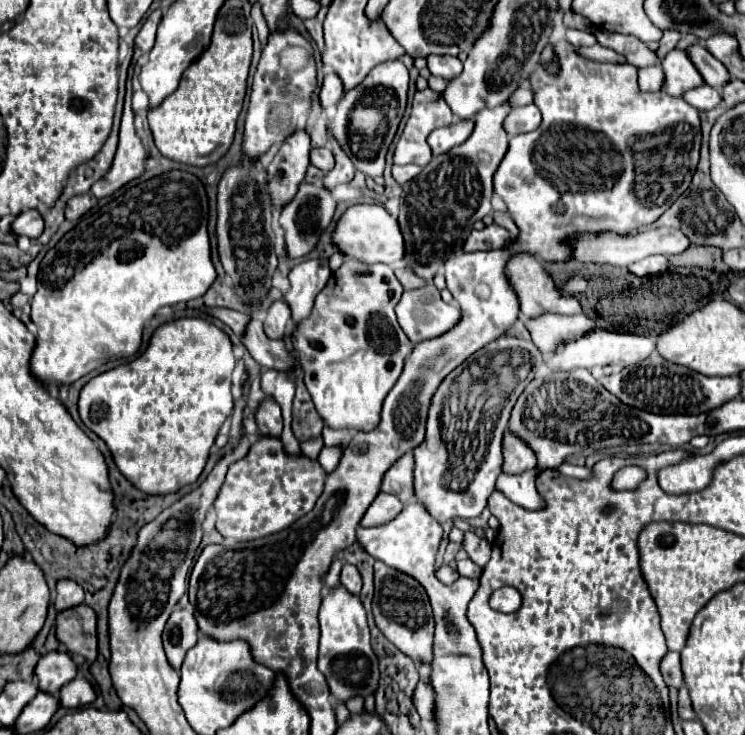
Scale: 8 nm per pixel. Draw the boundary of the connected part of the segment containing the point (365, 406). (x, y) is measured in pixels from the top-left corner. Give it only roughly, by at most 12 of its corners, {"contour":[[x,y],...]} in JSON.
{"contour":[[345,257],[291,343],[329,427],[371,431],[413,349],[391,267]]}

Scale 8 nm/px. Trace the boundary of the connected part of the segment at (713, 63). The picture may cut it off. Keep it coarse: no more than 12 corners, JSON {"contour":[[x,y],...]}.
{"contour":[[701,43],[687,51],[709,87],[721,91],[729,81],[721,65]]}

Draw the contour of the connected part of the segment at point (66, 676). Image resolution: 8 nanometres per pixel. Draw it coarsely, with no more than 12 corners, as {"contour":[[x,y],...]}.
{"contour":[[47,653],[35,667],[39,691],[49,695],[77,675],[67,653]]}

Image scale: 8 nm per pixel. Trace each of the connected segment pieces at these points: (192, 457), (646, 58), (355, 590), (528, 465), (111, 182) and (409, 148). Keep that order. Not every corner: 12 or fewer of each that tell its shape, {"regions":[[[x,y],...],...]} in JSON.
{"regions":[[[201,317],[93,377],[81,421],[149,495],[195,483],[233,413]],[[593,31],[599,45],[625,55],[635,67],[657,65],[637,37]],[[343,565],[341,585],[351,595],[361,591],[357,567]],[[505,433],[505,473],[535,469],[533,451]],[[123,109],[111,169],[93,183],[101,199],[143,173],[145,149]],[[417,91],[393,163],[429,165],[427,137],[453,121],[443,95]]]}

